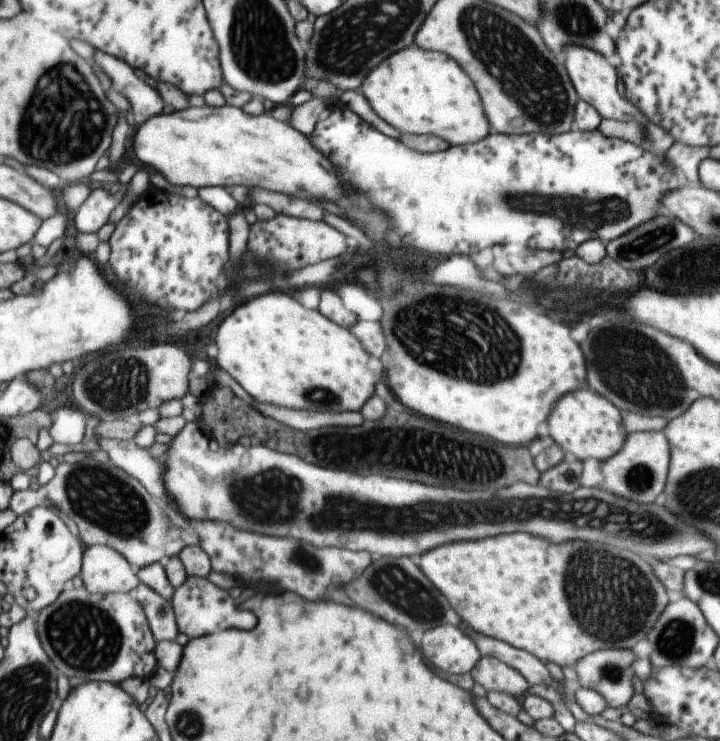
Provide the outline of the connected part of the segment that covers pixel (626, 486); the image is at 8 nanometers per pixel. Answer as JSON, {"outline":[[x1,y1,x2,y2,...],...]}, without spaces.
{"outline":[[642,431,627,433,621,449,611,457,599,461,599,474,603,481,598,488,609,490,619,498,627,498,639,504,653,502,663,490,667,472,668,445,661,431]]}

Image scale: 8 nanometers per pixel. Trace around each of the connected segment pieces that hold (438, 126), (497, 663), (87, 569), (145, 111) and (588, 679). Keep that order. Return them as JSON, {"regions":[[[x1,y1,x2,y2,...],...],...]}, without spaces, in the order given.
{"regions":[[[416,44,398,50,380,62,360,83,358,92,380,120,400,133,434,135,445,140,451,146,477,142,491,131,476,88,471,86,471,80,459,70,459,66,449,56,440,52,423,50]],[[480,656,480,661,471,671,471,679,480,684,485,691,501,691,521,700,526,694,529,684,512,666,501,659,491,656]],[[104,545,87,548,81,578,91,593,130,593,137,585,131,564,119,551]],[[97,52,95,62,101,64,103,70,113,78,115,91,121,93,131,104,136,125,143,123,145,118,159,115,162,112,165,104,159,98,159,94,151,86,147,86,145,82,131,74,131,68,125,62,105,52]],[[599,649,588,653,572,665,577,677,576,686,593,690,603,696,607,707,625,710,627,702,634,695,631,682,634,674,631,670,631,664,637,660,637,654,631,649]]]}

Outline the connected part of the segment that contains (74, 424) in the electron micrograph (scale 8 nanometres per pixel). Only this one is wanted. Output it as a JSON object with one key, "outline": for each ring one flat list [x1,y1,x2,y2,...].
{"outline":[[67,406,49,408,49,416,55,419,55,423,49,430,53,441,65,444,80,443,84,437,84,416,79,411]]}

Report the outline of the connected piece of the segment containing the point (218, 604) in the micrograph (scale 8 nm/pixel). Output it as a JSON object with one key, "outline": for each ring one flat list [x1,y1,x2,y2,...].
{"outline":[[188,576,184,585,174,590,170,602,178,632,191,640,215,634,219,630,227,629,227,626,237,626,239,612,233,601,227,591,217,588,205,577]]}

